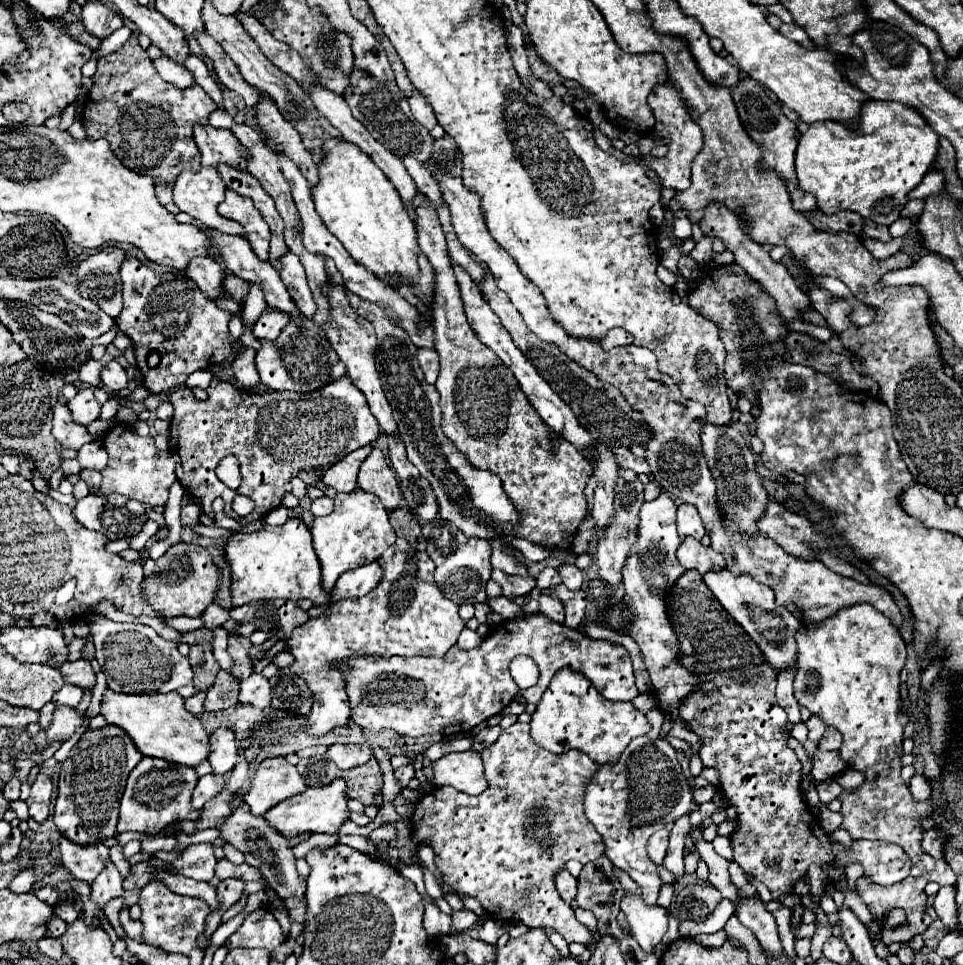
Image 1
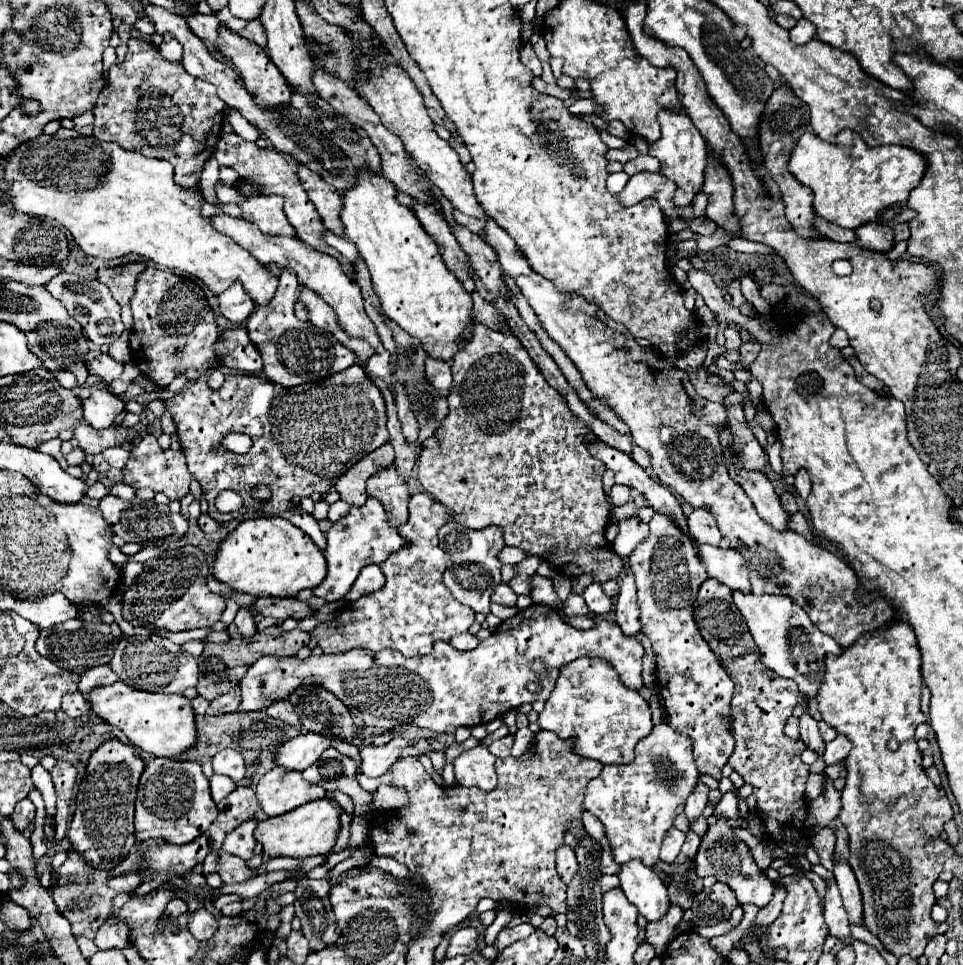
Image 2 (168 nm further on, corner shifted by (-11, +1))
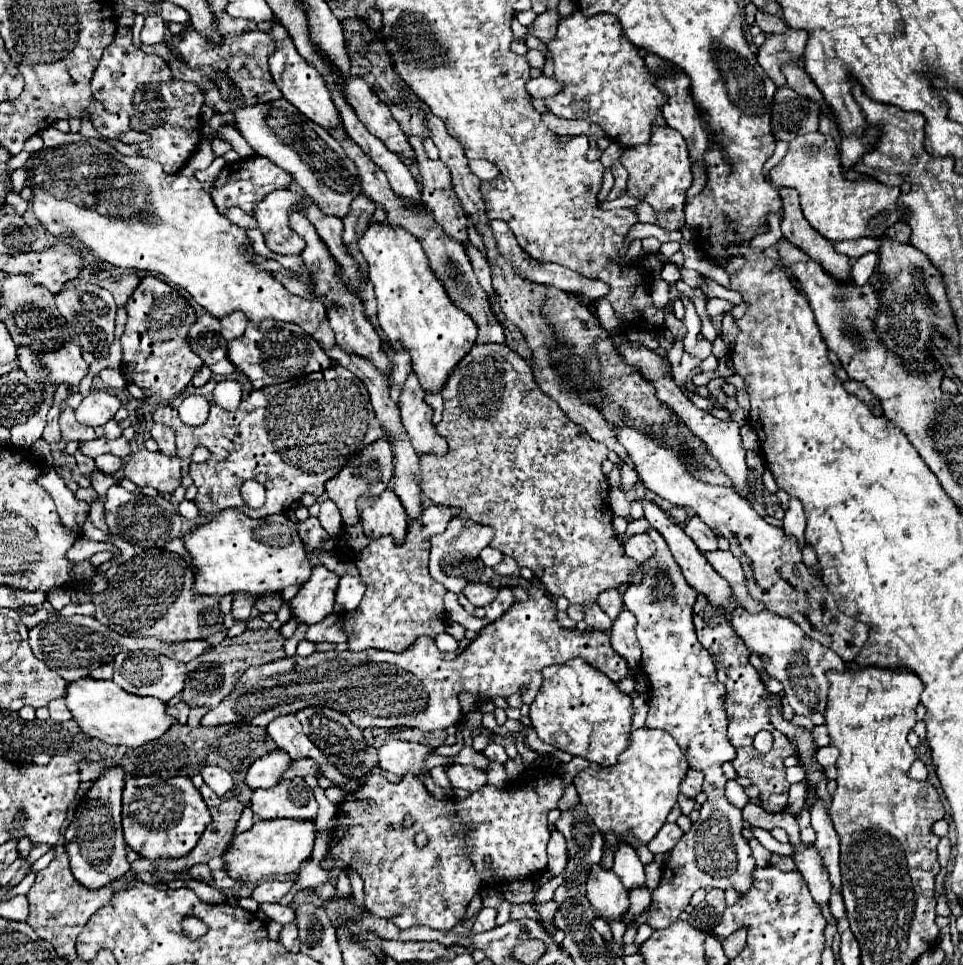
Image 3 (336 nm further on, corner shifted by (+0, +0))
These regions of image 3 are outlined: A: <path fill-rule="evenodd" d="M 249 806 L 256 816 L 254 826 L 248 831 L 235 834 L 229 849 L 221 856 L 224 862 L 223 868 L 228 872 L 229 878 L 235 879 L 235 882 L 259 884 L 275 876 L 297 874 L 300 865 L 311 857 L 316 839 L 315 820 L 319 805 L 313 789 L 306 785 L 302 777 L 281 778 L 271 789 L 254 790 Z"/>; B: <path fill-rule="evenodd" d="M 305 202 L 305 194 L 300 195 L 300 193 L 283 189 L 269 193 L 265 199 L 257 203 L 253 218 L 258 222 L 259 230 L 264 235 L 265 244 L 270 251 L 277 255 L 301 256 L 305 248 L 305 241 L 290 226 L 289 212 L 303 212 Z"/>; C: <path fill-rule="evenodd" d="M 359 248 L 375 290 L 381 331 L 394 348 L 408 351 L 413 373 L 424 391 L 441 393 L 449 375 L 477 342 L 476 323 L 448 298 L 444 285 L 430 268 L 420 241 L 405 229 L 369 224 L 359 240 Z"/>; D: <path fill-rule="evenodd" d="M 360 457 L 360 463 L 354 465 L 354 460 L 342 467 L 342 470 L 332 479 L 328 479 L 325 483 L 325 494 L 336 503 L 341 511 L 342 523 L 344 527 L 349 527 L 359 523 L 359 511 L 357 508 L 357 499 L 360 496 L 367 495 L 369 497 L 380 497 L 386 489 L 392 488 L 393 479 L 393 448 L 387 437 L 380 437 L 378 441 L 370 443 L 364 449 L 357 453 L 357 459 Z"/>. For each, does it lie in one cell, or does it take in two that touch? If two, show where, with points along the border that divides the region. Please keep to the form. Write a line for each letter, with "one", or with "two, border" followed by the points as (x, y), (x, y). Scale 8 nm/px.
A: two, border (256, 819), (282, 817), (314, 821)
B: one
C: one
D: one

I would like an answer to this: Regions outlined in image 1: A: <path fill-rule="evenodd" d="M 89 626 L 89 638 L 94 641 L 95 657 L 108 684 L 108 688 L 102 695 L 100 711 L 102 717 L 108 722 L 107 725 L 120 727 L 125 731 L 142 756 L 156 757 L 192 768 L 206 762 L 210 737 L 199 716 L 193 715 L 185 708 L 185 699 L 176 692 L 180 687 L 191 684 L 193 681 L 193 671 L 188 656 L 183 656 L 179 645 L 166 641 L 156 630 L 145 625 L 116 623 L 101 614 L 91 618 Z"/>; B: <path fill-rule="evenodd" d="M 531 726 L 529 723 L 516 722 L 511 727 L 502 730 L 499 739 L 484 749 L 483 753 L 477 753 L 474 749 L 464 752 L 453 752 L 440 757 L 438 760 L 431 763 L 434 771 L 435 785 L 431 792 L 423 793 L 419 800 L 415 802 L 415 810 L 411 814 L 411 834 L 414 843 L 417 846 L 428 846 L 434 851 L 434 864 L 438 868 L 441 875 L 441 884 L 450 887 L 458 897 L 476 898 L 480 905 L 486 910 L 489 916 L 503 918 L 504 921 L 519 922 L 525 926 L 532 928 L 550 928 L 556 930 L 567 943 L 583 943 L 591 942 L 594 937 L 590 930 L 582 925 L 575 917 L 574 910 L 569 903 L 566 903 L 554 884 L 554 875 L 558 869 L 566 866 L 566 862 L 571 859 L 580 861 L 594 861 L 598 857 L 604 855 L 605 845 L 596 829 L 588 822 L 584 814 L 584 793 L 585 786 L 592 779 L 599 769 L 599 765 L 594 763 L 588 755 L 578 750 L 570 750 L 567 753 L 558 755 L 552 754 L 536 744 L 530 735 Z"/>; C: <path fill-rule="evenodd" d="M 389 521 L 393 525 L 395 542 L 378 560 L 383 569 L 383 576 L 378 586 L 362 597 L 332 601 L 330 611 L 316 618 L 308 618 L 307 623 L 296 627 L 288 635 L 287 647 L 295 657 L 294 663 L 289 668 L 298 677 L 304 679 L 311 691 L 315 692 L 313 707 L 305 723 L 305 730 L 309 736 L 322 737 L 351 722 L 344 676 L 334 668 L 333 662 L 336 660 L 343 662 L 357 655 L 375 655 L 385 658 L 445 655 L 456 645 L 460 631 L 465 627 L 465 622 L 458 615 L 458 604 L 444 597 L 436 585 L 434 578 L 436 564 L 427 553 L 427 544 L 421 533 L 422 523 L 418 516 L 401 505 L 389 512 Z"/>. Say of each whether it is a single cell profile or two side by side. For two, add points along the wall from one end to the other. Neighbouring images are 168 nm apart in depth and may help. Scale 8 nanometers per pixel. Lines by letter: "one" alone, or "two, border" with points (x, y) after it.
A: two, border (108, 688), (128, 693), (175, 692)
B: two, border (481, 753), (487, 783), (481, 793), (467, 794), (449, 784), (435, 788)
C: one

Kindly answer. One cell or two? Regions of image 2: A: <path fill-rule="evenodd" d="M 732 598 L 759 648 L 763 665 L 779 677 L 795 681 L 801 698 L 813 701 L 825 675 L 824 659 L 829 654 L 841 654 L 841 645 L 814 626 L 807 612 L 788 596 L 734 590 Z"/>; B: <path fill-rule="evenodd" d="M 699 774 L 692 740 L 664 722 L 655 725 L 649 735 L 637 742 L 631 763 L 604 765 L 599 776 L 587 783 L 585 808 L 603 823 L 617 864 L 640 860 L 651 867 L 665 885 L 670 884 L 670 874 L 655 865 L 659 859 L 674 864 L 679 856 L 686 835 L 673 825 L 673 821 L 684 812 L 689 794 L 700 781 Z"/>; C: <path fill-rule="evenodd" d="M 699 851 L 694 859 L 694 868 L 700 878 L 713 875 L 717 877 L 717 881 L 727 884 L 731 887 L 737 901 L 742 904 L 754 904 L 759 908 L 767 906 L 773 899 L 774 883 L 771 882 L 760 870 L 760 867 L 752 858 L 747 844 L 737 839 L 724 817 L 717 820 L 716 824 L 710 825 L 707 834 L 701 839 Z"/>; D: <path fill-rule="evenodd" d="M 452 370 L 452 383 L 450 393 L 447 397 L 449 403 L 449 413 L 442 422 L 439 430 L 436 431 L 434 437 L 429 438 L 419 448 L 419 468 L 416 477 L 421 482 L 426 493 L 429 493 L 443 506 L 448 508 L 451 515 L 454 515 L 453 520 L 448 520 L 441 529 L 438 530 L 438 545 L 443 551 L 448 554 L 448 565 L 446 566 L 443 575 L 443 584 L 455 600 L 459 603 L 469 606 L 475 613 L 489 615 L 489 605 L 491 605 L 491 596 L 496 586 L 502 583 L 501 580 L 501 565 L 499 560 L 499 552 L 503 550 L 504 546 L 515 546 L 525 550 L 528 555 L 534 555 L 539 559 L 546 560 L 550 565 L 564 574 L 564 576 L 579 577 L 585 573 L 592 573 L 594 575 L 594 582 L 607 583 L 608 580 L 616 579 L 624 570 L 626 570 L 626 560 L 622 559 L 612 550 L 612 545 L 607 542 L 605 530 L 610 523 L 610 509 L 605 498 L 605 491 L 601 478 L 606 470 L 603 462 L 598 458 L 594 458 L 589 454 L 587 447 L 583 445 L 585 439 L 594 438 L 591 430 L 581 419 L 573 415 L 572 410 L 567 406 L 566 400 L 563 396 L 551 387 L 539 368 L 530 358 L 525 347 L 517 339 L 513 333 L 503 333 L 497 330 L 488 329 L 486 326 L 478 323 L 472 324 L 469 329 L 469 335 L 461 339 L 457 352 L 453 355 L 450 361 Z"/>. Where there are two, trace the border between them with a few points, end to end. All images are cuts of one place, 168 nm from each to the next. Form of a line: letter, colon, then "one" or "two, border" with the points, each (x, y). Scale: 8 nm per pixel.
A: one
B: two, border (673, 826), (662, 837), (659, 847), (660, 858)
C: one
D: two, border (453, 519), (466, 527), (472, 528), (497, 525), (502, 530), (505, 545)

